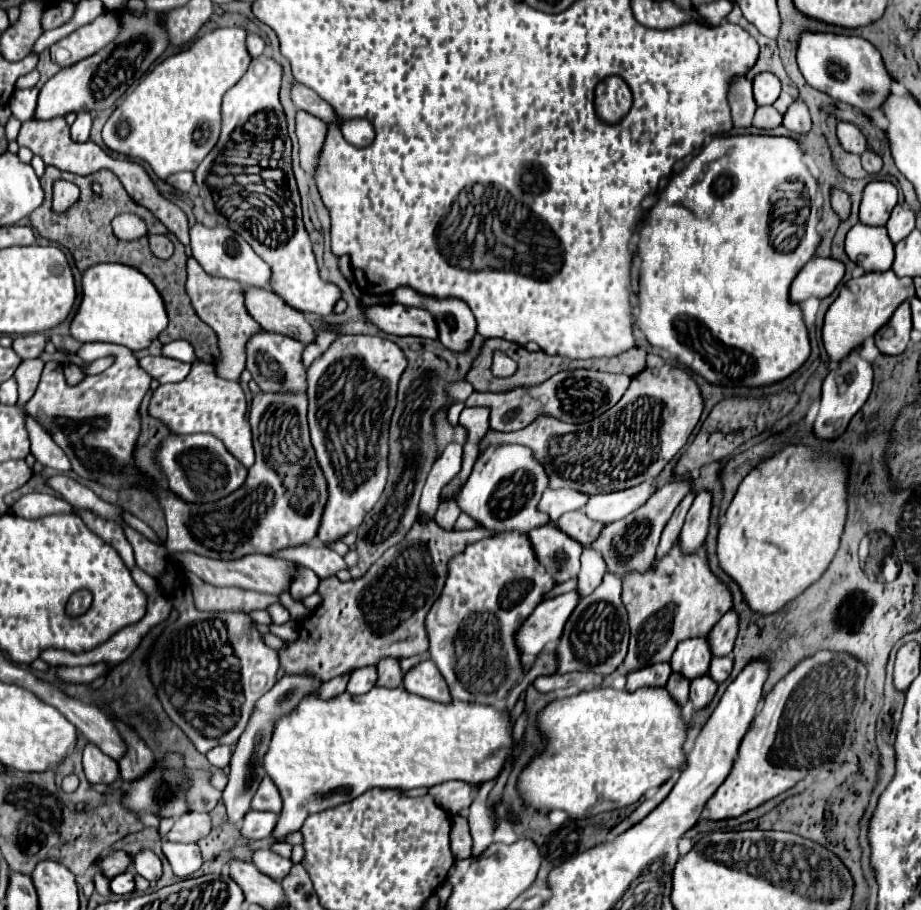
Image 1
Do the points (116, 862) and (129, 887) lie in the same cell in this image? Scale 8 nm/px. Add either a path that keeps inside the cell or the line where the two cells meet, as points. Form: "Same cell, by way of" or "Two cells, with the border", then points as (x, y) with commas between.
Two cells, with the border (110, 880), (114, 876), (120, 875), (121, 873), (124, 873), (125, 871), (131, 869)

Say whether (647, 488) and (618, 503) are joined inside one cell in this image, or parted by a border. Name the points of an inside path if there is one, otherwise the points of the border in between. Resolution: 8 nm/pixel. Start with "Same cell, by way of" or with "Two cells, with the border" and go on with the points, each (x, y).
Same cell, by way of (632, 500)

